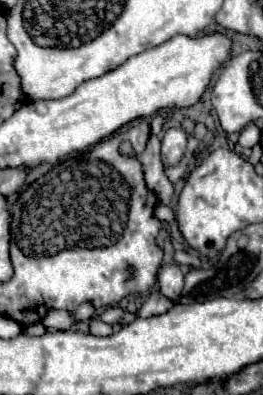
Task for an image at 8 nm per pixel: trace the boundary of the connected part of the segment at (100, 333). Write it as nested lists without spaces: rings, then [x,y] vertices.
[[[92,319],[90,321],[90,333],[96,335],[96,337],[106,337],[106,335],[112,335],[112,325],[100,321],[100,319]]]

